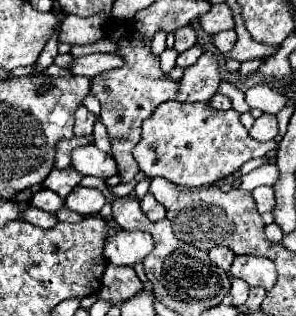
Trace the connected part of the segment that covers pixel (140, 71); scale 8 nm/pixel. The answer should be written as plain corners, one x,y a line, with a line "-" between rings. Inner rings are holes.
133,30
127,32
121,40
117,40
121,50
117,54
125,56
125,66
117,70
109,70
105,74
99,74
93,78
91,92
99,98
101,102
101,122
109,132
111,138
111,156
117,162
117,170
121,176
121,182
131,182
139,174
139,164
131,156
131,148
139,142
141,138
141,122
149,118
149,114
167,100
175,98
177,92
177,82
169,80
167,74
159,70
159,58
151,54
149,42
141,42

